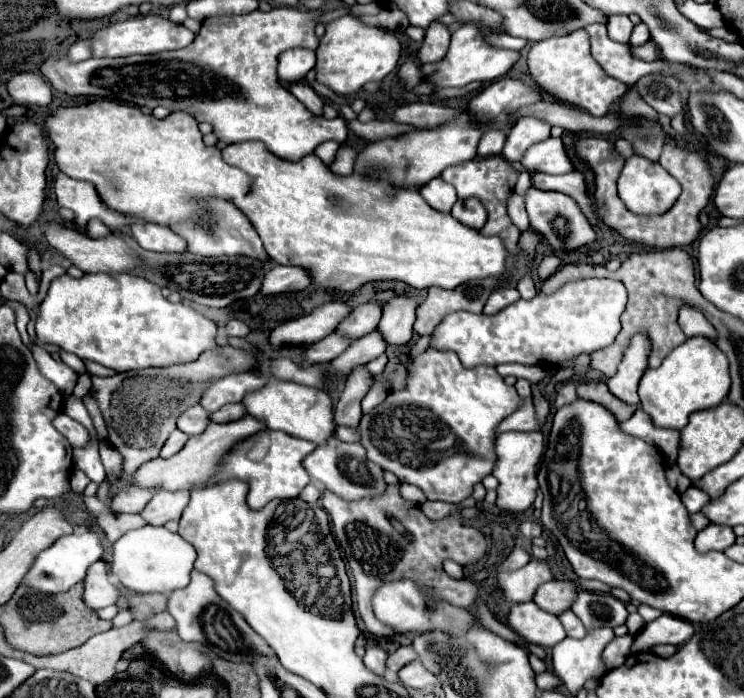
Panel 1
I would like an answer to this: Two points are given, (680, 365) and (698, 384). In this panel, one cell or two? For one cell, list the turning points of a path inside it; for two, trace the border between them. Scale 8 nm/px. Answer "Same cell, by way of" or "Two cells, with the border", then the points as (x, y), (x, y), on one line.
Same cell, by way of (694, 389)

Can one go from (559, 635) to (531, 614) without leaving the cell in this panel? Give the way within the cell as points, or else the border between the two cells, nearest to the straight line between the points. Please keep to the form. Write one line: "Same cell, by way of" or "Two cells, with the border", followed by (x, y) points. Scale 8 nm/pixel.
Same cell, by way of (543, 626)

